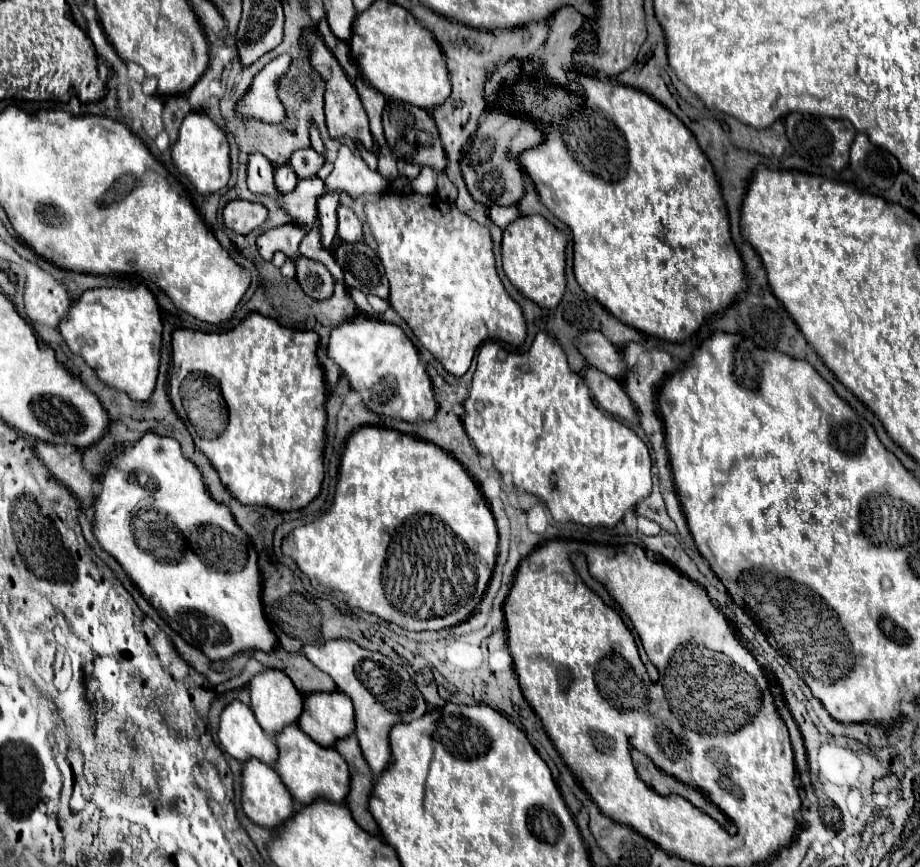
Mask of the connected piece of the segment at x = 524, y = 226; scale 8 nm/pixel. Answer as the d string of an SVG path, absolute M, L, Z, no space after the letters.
M524 215L504 229L502 265L510 283L544 309L554 309L566 289L566 233L542 215Z

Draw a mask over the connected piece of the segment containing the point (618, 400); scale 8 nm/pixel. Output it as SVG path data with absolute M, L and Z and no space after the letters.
M588 367L584 373L584 381L590 387L592 395L596 397L596 401L612 415L632 421L632 423L640 423L640 417L636 415L636 407L632 407L632 401L628 399L628 393L624 391L624 387L620 387L620 381L608 377L606 373Z

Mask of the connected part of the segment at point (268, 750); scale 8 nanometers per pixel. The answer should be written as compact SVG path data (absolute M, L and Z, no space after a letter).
M232 701L222 711L218 739L222 749L242 763L248 759L260 759L266 765L276 763L278 751L274 737L258 727L252 709L240 701Z

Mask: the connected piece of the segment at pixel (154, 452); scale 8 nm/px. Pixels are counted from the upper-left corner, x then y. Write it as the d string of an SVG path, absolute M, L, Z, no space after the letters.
M146 433L134 447L116 451L94 503L94 533L100 545L118 559L142 595L168 625L210 659L230 659L240 651L272 651L276 635L262 609L262 575L248 535L232 519L224 503L216 503L202 481L202 471L182 455L172 437Z

